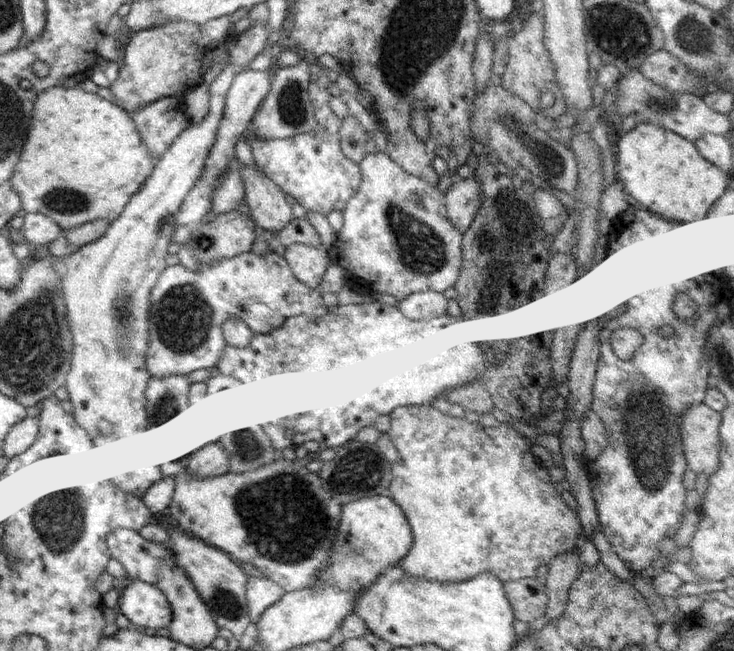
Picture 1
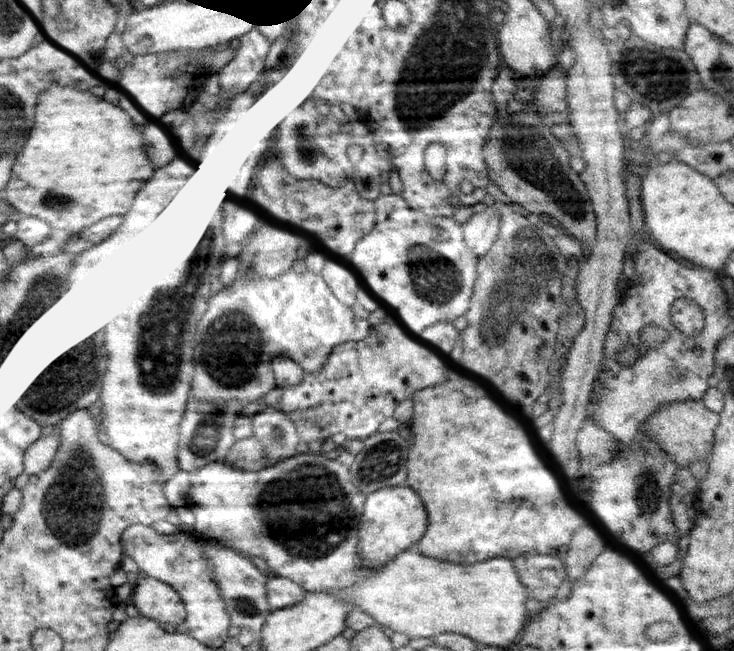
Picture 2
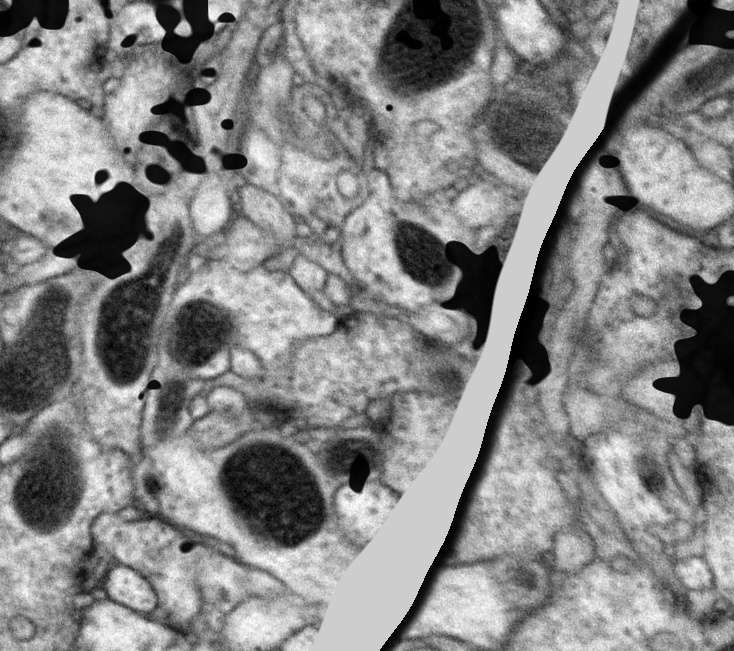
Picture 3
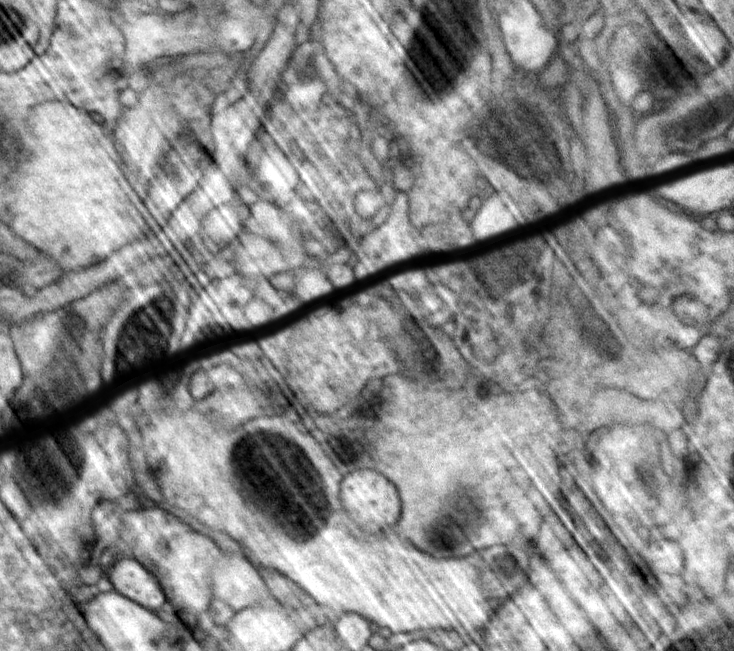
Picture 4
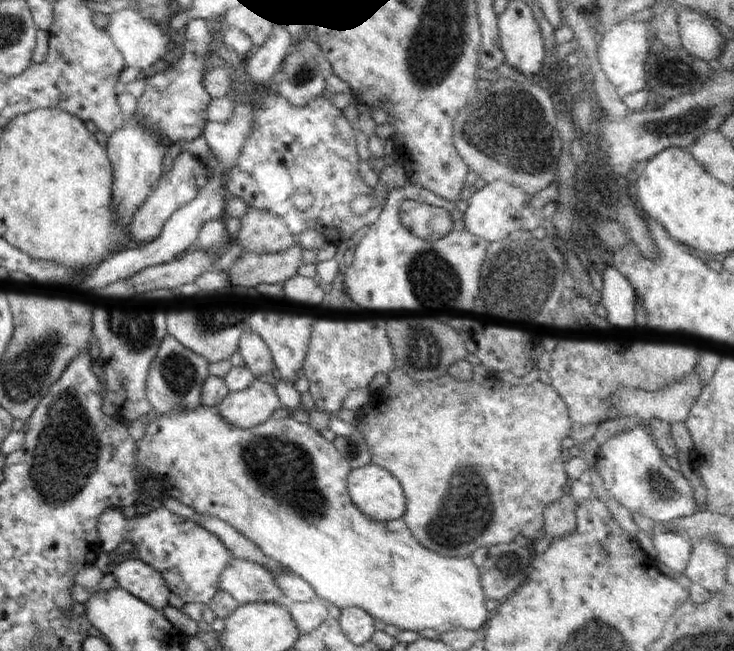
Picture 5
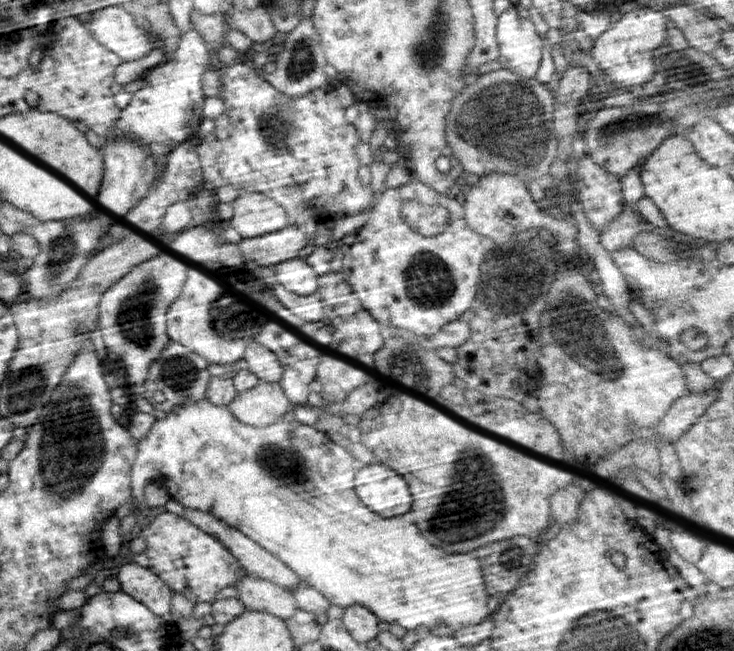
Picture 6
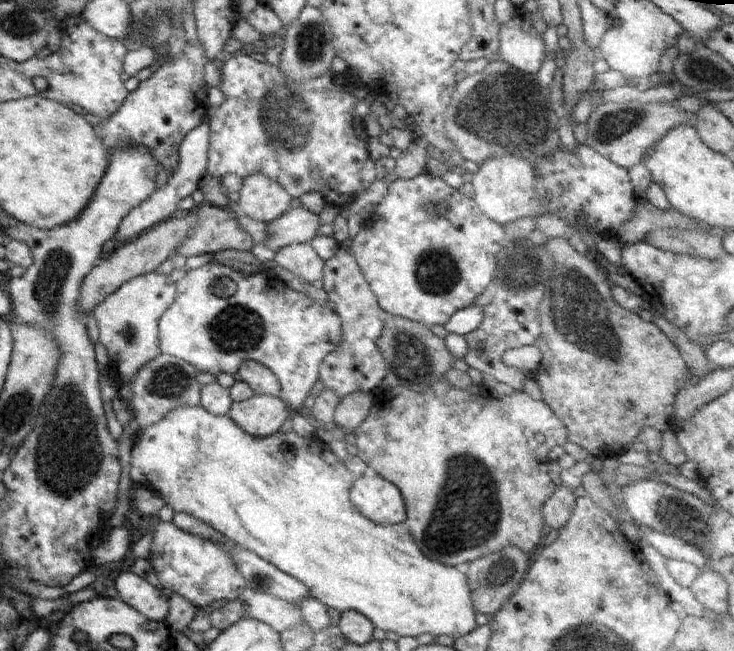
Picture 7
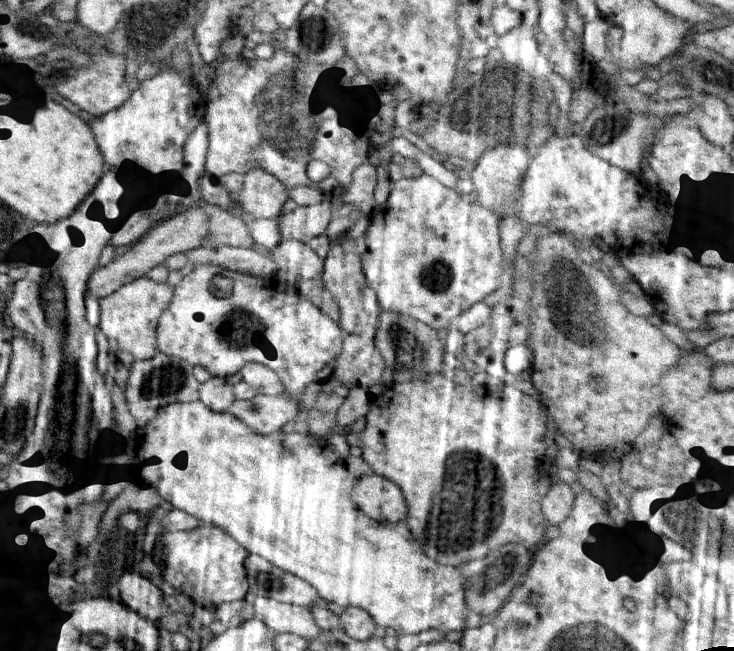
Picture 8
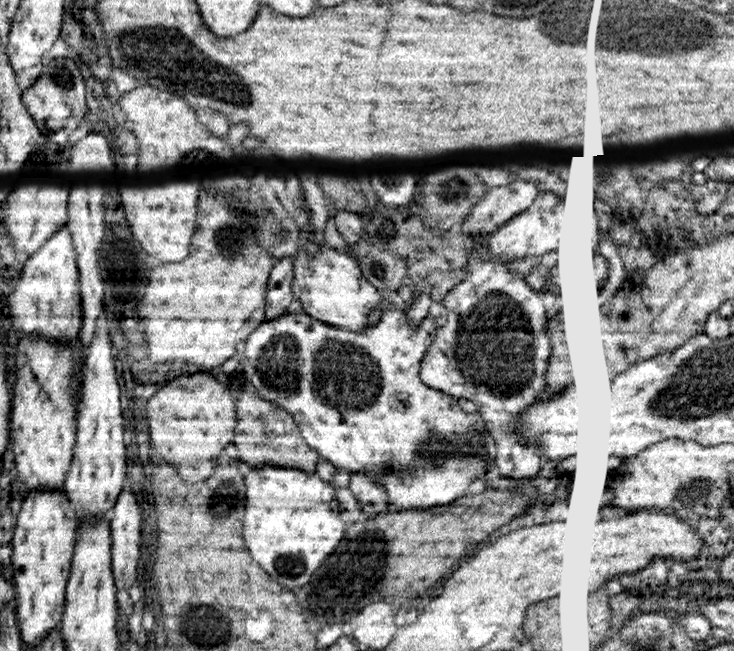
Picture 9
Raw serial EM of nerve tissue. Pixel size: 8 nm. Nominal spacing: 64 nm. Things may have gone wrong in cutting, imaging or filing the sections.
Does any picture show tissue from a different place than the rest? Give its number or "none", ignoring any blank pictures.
9

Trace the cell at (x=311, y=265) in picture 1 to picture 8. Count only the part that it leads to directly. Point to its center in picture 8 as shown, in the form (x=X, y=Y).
(x=301, y=261)

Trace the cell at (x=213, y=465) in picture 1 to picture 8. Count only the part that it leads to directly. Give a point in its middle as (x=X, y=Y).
(x=265, y=414)

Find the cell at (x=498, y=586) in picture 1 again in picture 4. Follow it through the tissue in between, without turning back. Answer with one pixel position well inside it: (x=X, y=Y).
(x=274, y=490)

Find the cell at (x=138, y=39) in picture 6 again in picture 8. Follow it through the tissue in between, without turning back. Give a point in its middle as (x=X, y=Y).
(x=101, y=12)

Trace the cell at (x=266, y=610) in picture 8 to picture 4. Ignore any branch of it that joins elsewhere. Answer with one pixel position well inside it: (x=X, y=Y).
(x=235, y=581)

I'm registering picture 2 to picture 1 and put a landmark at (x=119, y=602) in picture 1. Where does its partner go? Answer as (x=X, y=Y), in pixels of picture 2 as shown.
(x=132, y=596)

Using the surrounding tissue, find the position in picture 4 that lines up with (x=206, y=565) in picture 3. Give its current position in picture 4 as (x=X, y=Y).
(x=215, y=562)

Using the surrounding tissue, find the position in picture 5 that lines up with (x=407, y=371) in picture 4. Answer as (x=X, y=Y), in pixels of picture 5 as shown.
(x=412, y=367)

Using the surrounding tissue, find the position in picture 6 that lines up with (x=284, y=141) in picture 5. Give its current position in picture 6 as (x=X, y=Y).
(x=280, y=135)

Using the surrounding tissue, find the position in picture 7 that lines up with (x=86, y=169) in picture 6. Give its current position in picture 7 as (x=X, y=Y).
(x=93, y=156)

